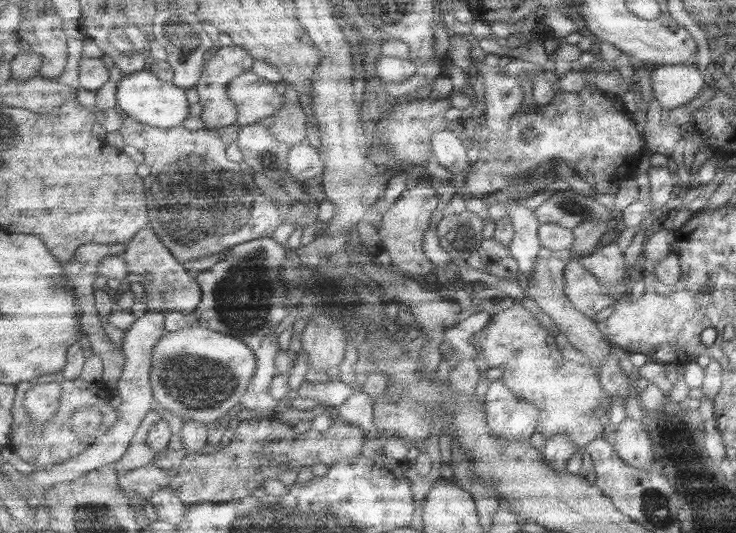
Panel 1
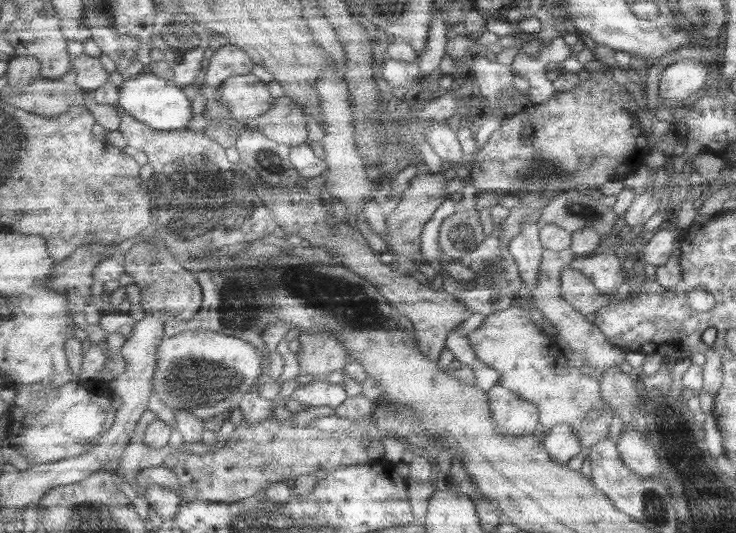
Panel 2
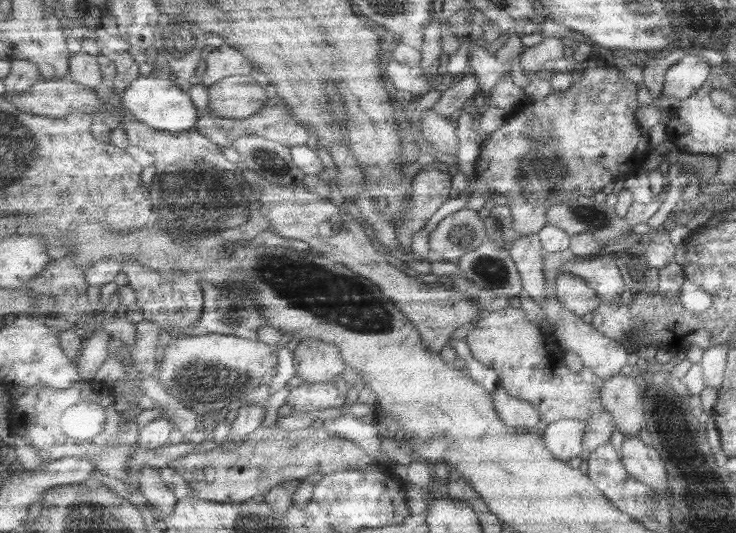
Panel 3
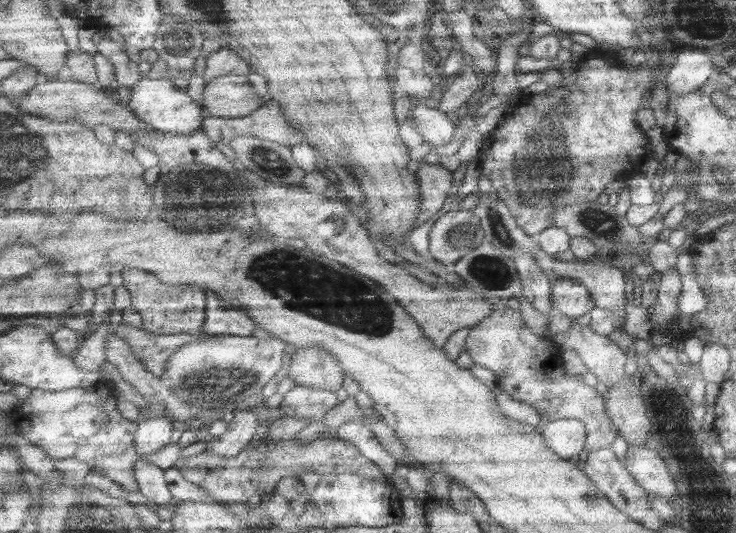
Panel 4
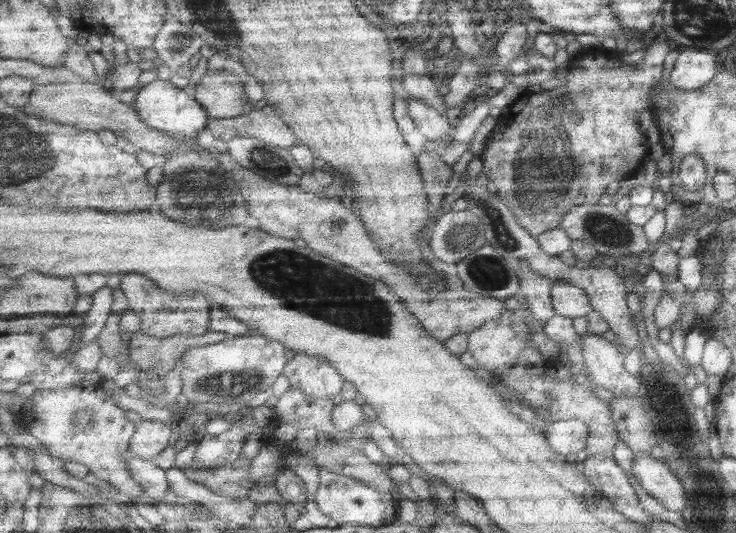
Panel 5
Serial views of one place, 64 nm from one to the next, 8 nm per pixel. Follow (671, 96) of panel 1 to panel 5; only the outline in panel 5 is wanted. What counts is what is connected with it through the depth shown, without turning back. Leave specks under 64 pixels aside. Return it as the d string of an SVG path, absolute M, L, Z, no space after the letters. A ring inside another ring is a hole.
M687 48L685 52L679 54L669 78L675 88L683 92L693 92L699 86L709 84L713 76L715 76L715 56L711 56L711 52Z

